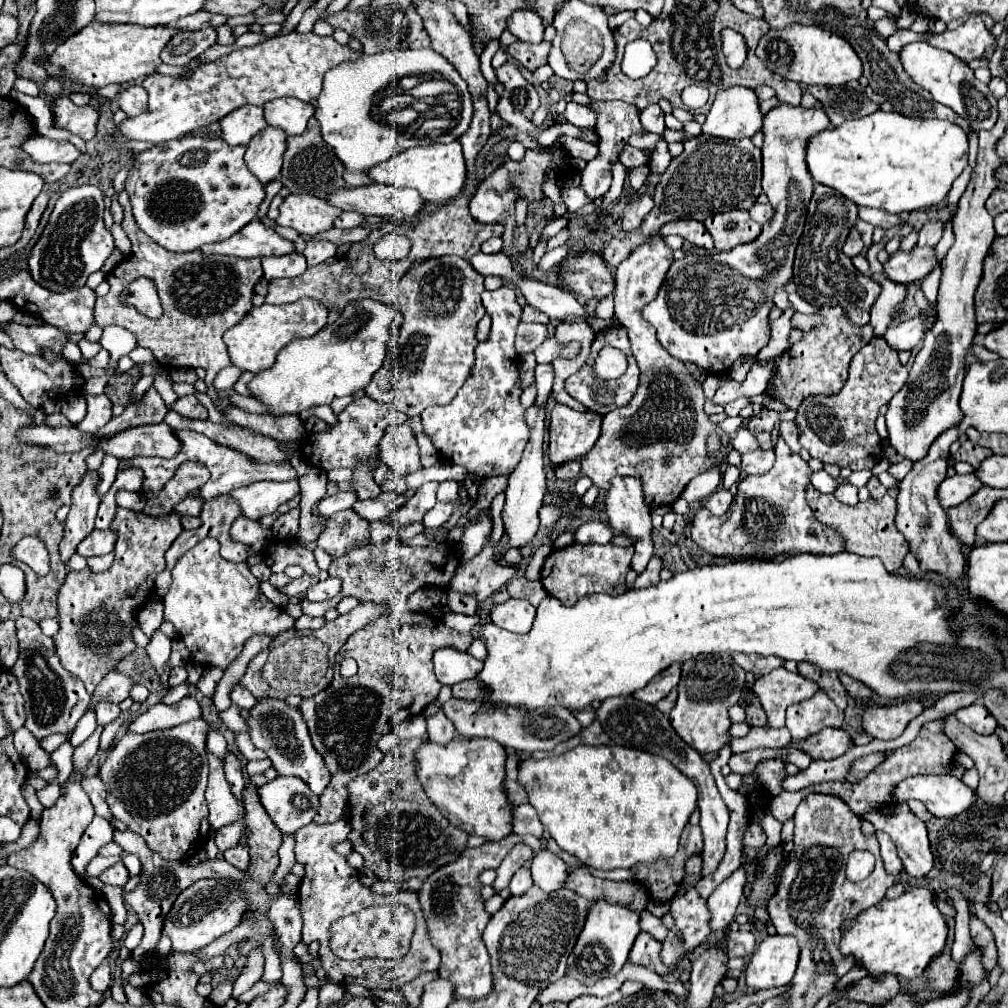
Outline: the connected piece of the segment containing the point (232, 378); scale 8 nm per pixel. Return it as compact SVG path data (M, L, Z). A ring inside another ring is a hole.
M231 365L231 367L227 367L227 369L223 369L217 377L215 377L215 389L219 389L219 391L227 391L227 389L231 389L231 385L239 379L239 373L241 373L241 369L239 367L235 367L235 365Z

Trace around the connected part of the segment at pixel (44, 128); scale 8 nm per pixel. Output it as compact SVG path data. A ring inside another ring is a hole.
M13 88L9 96L16 99L33 116L36 130L40 135L53 140L69 141L78 147L81 153L86 153L85 141L65 129L55 127L52 107L47 105L43 99L25 95Z

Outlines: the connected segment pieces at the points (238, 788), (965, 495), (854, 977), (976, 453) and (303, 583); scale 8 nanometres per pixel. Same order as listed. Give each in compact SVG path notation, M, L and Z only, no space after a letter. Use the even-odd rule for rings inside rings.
M229 753L225 755L225 777L233 789L233 795L241 799L241 791L243 791L243 785L245 785L245 779L243 779L243 773L241 773L241 759L235 755L235 753Z
M953 475L947 477L939 487L937 487L937 497L941 501L943 509L961 505L963 501L967 501L983 483L973 475Z
M855 965L847 974L845 974L836 984L836 988L843 988L863 977L867 976L867 972L863 967Z
M967 439L967 441L963 441L963 443L961 443L959 451L957 451L957 453L953 453L951 457L953 457L953 461L967 461L973 469L977 469L977 467L979 467L979 463L981 463L985 457L989 457L989 455L993 455L993 451L991 451L991 449L979 447L979 445L975 445L975 443L971 443L971 441Z
M303 575L303 577L299 577L299 579L293 579L291 583L287 583L285 587L281 587L279 591L283 593L283 595L287 595L287 597L305 597L305 591L307 591L307 587L309 585L313 585L313 583L317 583L319 579L315 577L315 575Z

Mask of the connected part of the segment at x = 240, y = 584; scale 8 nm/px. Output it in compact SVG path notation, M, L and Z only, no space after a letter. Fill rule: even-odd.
M203 539L181 557L173 569L173 585L163 597L163 605L165 621L175 625L181 641L191 651L191 663L203 667L227 669L249 637L275 637L293 629L295 623L285 609L273 605L259 591L259 581L251 575L247 563L225 561L219 555L219 543L213 539Z

